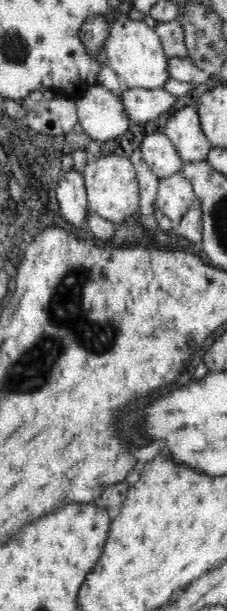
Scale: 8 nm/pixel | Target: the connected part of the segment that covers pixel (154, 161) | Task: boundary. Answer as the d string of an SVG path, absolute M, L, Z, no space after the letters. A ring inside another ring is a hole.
M164 133L146 134L140 143L142 159L159 179L165 179L182 170L182 160L175 145Z

